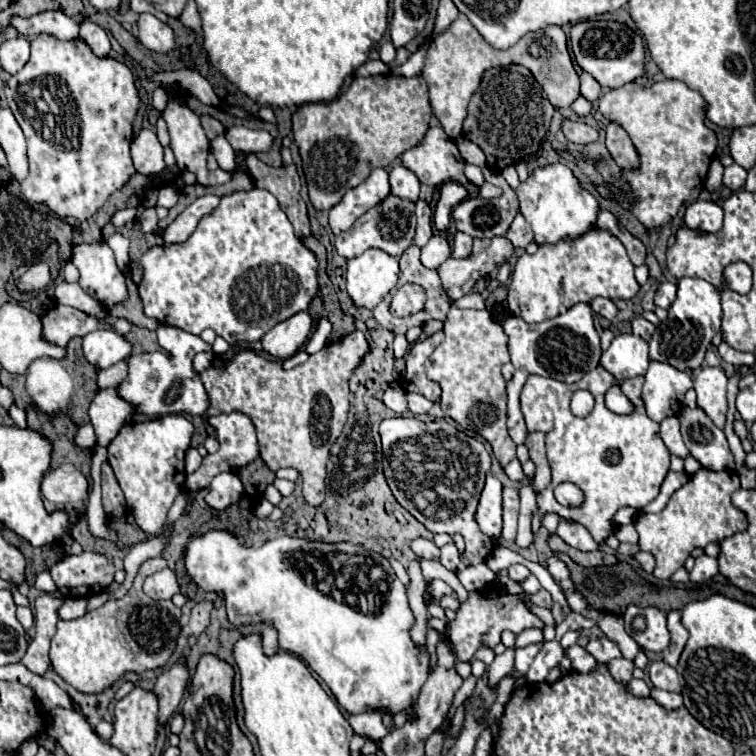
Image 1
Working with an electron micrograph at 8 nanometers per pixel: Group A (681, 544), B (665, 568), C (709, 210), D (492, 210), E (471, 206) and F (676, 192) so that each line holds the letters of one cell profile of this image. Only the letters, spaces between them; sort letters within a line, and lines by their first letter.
A B
C
D E
F

